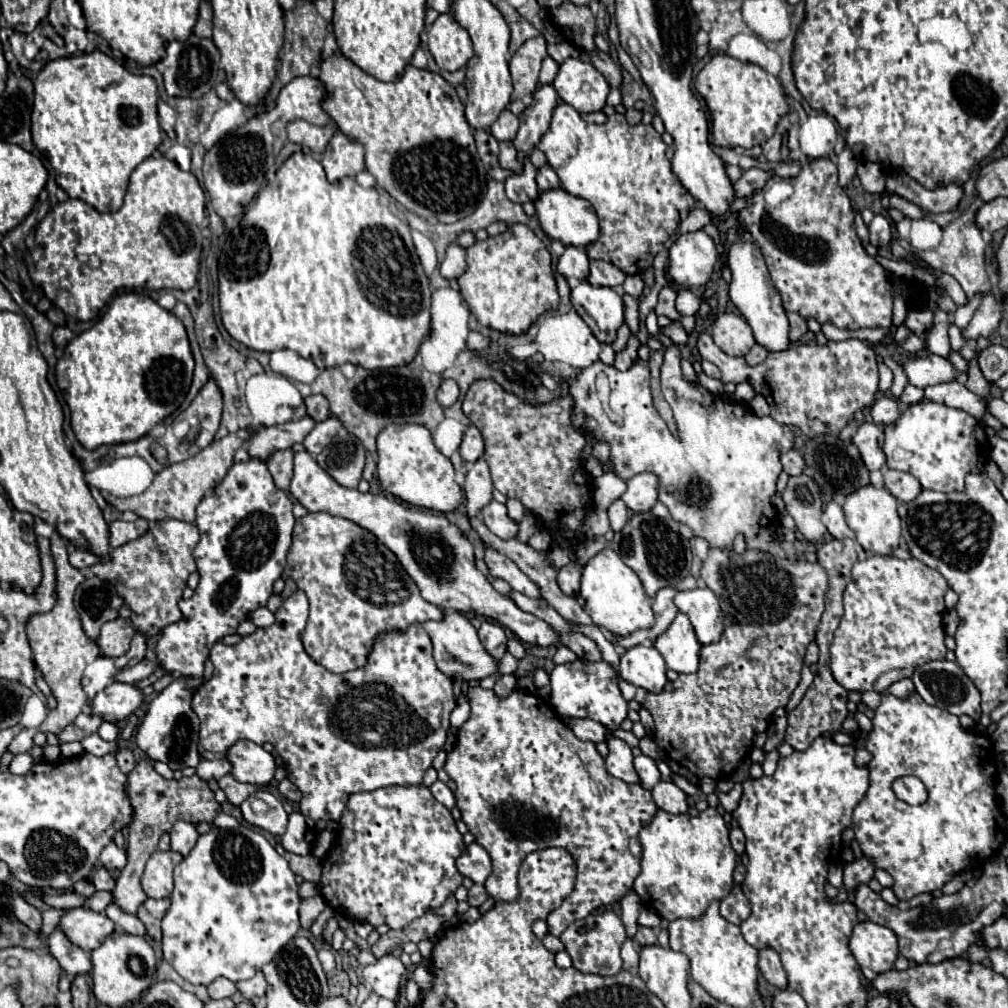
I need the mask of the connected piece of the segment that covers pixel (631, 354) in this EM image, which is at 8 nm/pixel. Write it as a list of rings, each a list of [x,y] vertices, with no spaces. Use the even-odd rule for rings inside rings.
[[[630,337],[628,343],[626,343],[626,347],[624,347],[620,353],[616,353],[614,367],[620,369],[620,371],[626,371],[626,369],[638,359],[638,353],[636,353],[638,347],[640,347],[640,341],[638,341],[636,337]]]

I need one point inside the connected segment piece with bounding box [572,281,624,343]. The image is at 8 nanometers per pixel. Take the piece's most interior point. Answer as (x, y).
(603, 304)

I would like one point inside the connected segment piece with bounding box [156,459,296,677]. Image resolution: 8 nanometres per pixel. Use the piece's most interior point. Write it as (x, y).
(246, 523)

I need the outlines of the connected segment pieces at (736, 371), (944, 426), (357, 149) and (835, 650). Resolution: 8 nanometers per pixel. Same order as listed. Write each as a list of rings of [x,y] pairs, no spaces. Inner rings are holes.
[[[702,331],[696,337],[696,347],[702,359],[712,361],[722,371],[722,381],[750,381],[768,405],[770,417],[784,425],[798,427],[806,437],[838,435],[854,421],[854,413],[872,405],[878,393],[876,355],[860,339],[828,341],[826,345],[796,345],[786,351],[768,353],[766,361],[750,367],[744,357],[726,355],[712,337]]]
[[[926,399],[910,405],[898,421],[884,427],[884,435],[884,455],[888,467],[914,475],[922,489],[942,493],[964,491],[964,477],[968,473],[984,473],[982,455],[986,455],[988,461],[990,443],[978,419],[966,411],[946,407],[944,403]]]
[[[336,133],[322,159],[322,167],[330,179],[330,183],[342,177],[354,177],[366,169],[364,165],[364,147],[362,143],[346,137],[344,133]]]
[[[872,555],[864,561],[858,561],[852,567],[852,581],[844,591],[844,615],[834,631],[834,643],[830,647],[830,669],[834,679],[848,691],[886,693],[892,681],[910,677],[914,667],[932,659],[944,659],[946,645],[942,613],[946,591],[946,579],[936,569],[926,567],[914,557],[896,559],[892,555]]]

